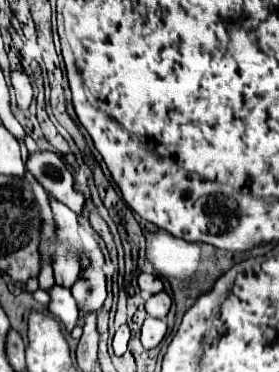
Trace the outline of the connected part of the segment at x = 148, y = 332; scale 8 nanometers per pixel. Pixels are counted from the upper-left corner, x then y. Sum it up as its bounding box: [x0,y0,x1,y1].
[140,318,166,350]

